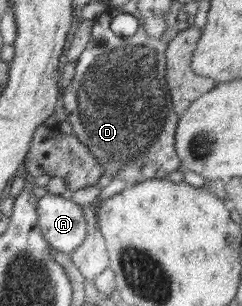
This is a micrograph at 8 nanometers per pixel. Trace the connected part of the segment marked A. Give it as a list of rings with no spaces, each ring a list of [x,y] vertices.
[[[48,192],[37,200],[38,224],[47,243],[65,254],[70,254],[83,243],[86,219],[79,204],[66,196]]]

